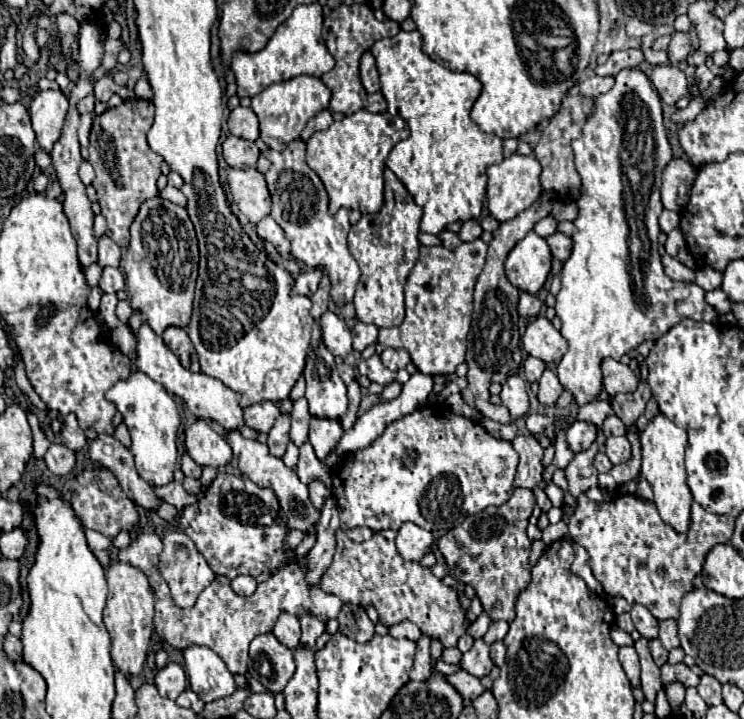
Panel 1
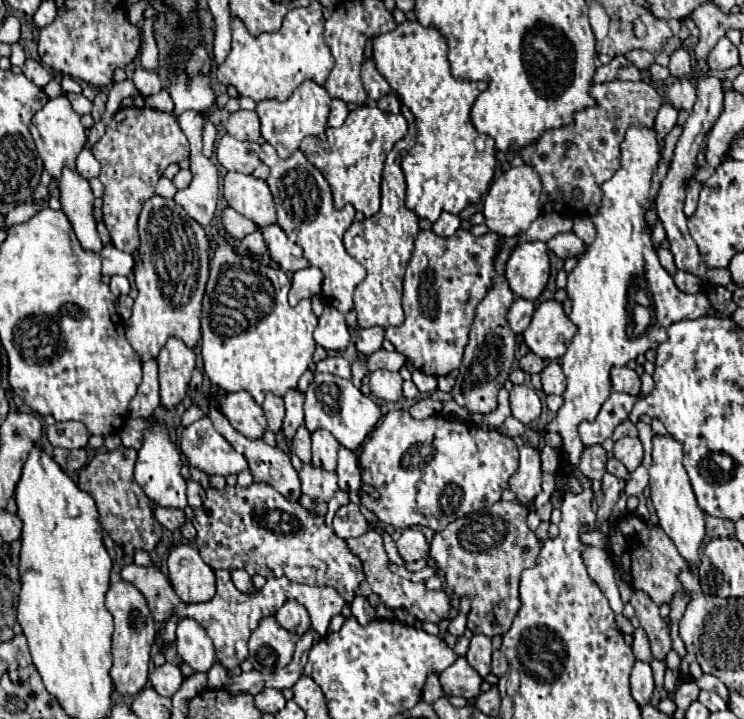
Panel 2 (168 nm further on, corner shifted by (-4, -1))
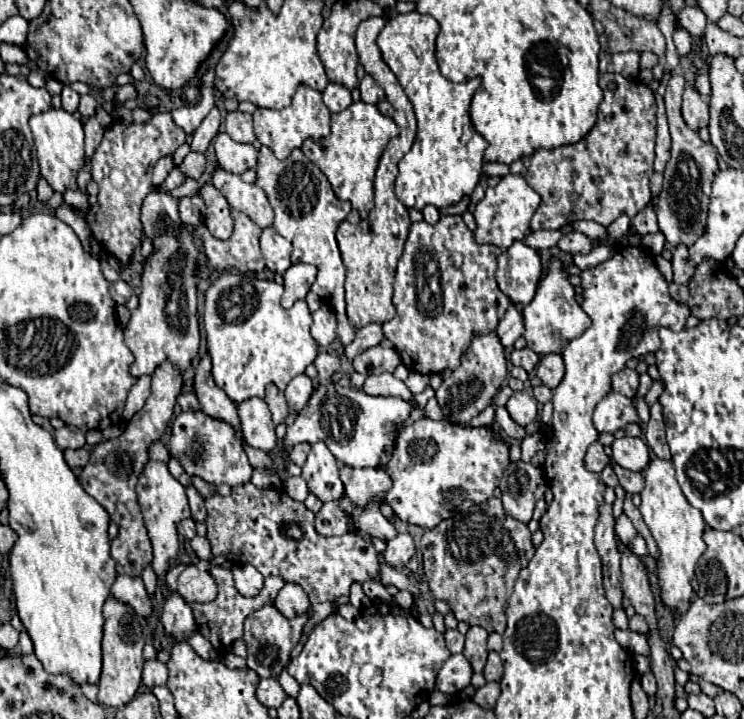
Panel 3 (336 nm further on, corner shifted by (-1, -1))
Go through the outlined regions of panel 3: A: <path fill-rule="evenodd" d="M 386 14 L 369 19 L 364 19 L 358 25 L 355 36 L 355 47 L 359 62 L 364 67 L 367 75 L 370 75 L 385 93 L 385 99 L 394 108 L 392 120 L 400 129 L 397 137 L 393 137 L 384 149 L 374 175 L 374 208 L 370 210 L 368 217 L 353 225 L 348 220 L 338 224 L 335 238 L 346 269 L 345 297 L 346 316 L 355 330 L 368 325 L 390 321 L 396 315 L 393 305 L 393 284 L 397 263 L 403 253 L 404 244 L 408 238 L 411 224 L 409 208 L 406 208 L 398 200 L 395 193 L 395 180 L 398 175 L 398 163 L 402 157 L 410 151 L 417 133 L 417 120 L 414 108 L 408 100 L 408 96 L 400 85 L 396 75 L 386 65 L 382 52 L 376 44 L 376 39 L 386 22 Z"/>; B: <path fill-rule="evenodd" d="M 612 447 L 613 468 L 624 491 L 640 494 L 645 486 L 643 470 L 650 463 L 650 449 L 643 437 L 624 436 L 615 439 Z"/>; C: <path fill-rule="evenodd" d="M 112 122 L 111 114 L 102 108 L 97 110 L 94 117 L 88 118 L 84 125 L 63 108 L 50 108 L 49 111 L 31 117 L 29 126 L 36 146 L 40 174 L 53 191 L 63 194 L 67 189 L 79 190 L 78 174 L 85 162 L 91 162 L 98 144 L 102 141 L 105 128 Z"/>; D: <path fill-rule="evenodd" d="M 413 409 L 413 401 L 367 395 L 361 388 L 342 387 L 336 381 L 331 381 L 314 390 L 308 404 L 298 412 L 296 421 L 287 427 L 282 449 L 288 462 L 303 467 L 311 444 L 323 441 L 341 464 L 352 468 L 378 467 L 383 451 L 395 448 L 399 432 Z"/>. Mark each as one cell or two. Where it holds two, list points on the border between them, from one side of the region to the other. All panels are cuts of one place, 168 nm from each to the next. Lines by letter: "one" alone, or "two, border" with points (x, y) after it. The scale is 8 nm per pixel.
A: one
B: two, border (614, 463), (629, 470), (642, 472)
C: two, border (83, 125), (84, 143), (85, 161)
D: two, border (310, 444), (307, 441), (299, 442), (289, 452), (288, 456)

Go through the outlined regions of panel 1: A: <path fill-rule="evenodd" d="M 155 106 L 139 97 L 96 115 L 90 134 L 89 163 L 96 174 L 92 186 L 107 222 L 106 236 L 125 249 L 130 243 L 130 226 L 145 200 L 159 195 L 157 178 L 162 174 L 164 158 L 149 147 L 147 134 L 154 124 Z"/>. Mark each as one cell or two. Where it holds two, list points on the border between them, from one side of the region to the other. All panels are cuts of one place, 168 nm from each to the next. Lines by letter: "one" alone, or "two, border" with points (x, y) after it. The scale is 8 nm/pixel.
A: one

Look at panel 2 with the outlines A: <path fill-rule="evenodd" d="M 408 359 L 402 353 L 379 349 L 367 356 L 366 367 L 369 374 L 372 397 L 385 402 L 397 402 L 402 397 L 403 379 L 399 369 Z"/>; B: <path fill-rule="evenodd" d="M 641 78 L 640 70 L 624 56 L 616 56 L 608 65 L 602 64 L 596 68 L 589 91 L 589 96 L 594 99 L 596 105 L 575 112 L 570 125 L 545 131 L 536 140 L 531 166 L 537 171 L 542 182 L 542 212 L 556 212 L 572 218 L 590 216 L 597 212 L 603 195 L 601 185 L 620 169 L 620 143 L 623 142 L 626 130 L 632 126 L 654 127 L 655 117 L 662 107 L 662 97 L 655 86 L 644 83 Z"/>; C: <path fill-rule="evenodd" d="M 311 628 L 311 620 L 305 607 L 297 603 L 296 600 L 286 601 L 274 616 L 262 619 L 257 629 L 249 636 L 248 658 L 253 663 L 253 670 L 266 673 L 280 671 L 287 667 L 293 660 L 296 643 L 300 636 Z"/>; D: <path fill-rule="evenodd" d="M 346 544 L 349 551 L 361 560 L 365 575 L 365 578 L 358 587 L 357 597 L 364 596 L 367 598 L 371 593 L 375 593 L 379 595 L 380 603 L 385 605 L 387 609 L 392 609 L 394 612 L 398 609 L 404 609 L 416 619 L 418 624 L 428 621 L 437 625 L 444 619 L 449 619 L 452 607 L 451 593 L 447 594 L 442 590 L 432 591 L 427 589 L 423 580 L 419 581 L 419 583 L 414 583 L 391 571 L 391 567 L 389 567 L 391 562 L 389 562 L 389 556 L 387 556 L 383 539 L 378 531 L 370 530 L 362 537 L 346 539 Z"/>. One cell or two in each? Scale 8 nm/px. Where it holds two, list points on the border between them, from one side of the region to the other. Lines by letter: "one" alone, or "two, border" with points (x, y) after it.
A: two, border (369, 372), (377, 368), (387, 368), (398, 372)
B: two, border (640, 81), (616, 79), (592, 84)
C: two, border (274, 616), (282, 626), (299, 636)
D: one

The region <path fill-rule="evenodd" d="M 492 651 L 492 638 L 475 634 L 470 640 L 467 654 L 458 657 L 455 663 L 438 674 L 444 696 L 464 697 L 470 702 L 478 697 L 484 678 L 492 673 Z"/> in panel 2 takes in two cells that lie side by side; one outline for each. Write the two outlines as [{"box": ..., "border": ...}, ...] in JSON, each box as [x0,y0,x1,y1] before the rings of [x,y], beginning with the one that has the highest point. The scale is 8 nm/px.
[{"box":[464,634,492,678],"border":[[[475,634],[470,640],[469,650],[464,657],[481,678],[485,678],[489,673],[492,673],[492,651],[492,638],[485,637],[485,635],[481,634]]]},{"box":[438,657,484,702],"border":[[[458,657],[455,663],[438,674],[444,696],[464,697],[470,702],[481,694],[483,681],[484,678],[477,674],[465,657]]]}]

